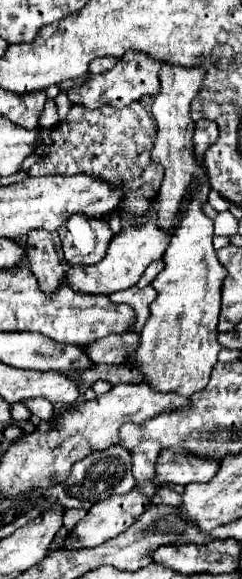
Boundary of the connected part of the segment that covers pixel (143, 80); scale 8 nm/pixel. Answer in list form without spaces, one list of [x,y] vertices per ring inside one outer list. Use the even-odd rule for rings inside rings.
[[[130,51],[130,53],[124,53],[124,57],[110,71],[92,75],[90,81],[82,83],[80,87],[68,89],[66,95],[74,105],[80,105],[86,109],[102,109],[104,105],[122,109],[122,107],[138,101],[142,95],[156,95],[158,93],[158,89],[160,89],[158,71],[160,71],[160,67],[162,67],[160,61],[154,61],[154,59],[146,57],[144,53],[132,53]]]

